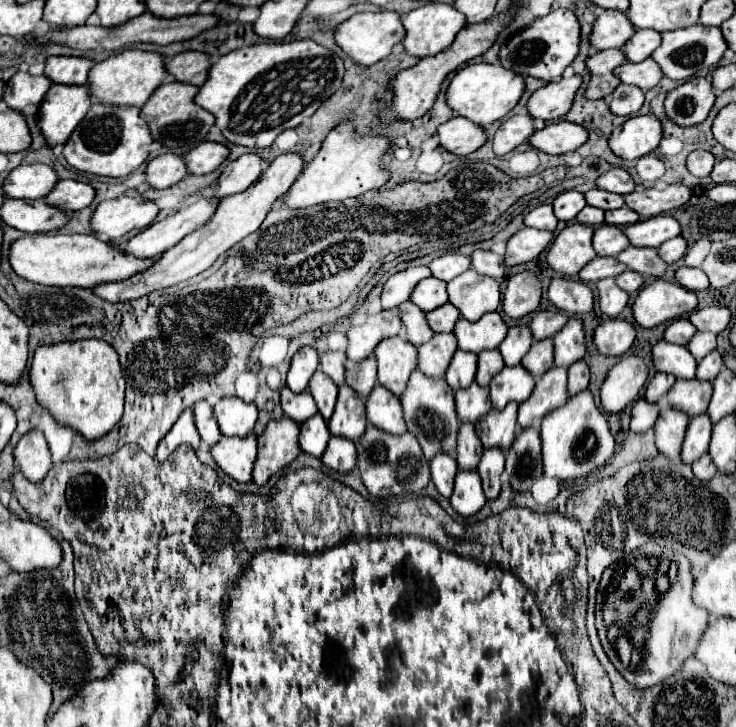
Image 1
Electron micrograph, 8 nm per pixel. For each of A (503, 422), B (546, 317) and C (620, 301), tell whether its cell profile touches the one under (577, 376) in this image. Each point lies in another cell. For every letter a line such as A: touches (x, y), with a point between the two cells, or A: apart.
A: apart
B: apart
C: apart

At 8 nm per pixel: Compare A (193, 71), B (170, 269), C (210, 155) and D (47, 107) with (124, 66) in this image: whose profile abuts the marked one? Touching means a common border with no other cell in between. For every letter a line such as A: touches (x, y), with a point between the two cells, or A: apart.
A: touches (166, 69)
B: apart
C: apart
D: touches (89, 92)

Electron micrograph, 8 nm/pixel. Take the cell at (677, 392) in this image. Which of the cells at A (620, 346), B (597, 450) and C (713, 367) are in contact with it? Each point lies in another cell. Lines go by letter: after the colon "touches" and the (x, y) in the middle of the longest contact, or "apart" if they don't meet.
A: apart
B: apart
C: touches (703, 380)

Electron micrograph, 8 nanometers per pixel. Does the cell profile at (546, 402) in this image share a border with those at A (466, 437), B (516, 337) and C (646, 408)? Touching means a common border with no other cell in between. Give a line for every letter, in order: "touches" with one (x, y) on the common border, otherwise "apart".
A: apart
B: apart
C: apart

